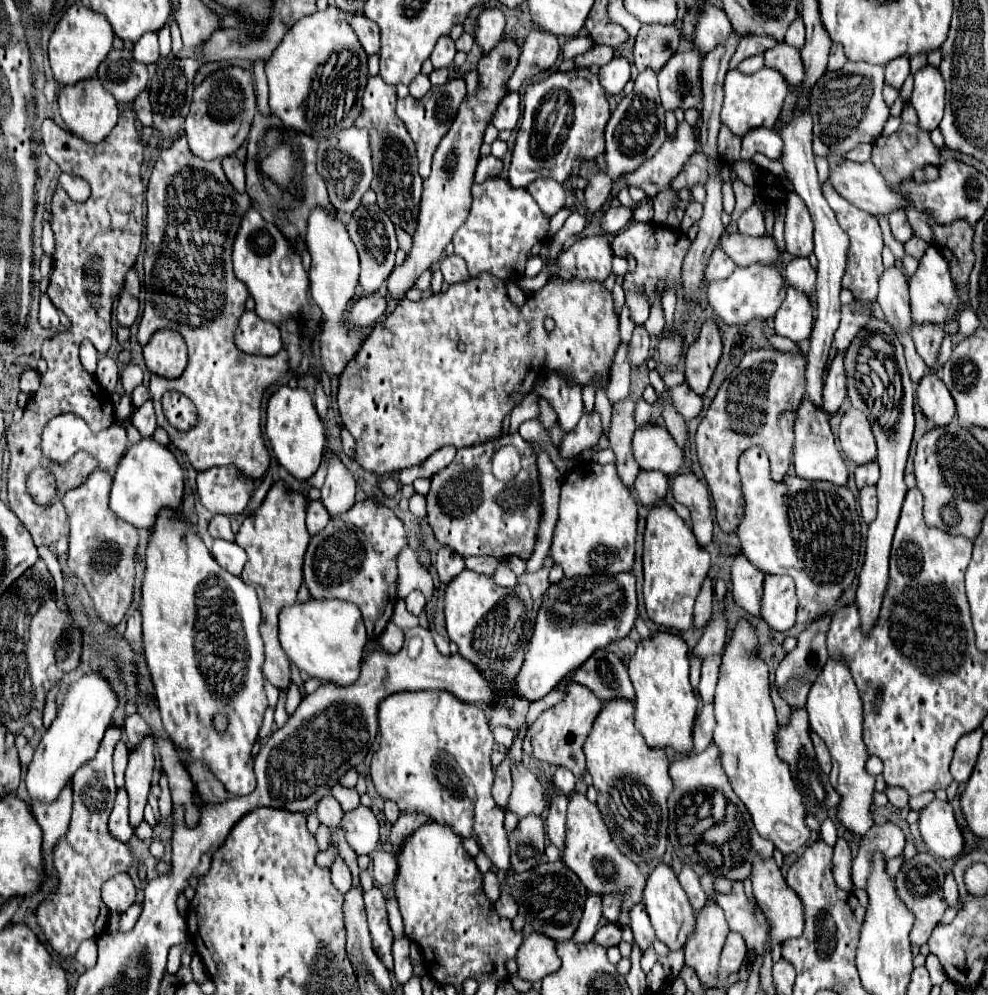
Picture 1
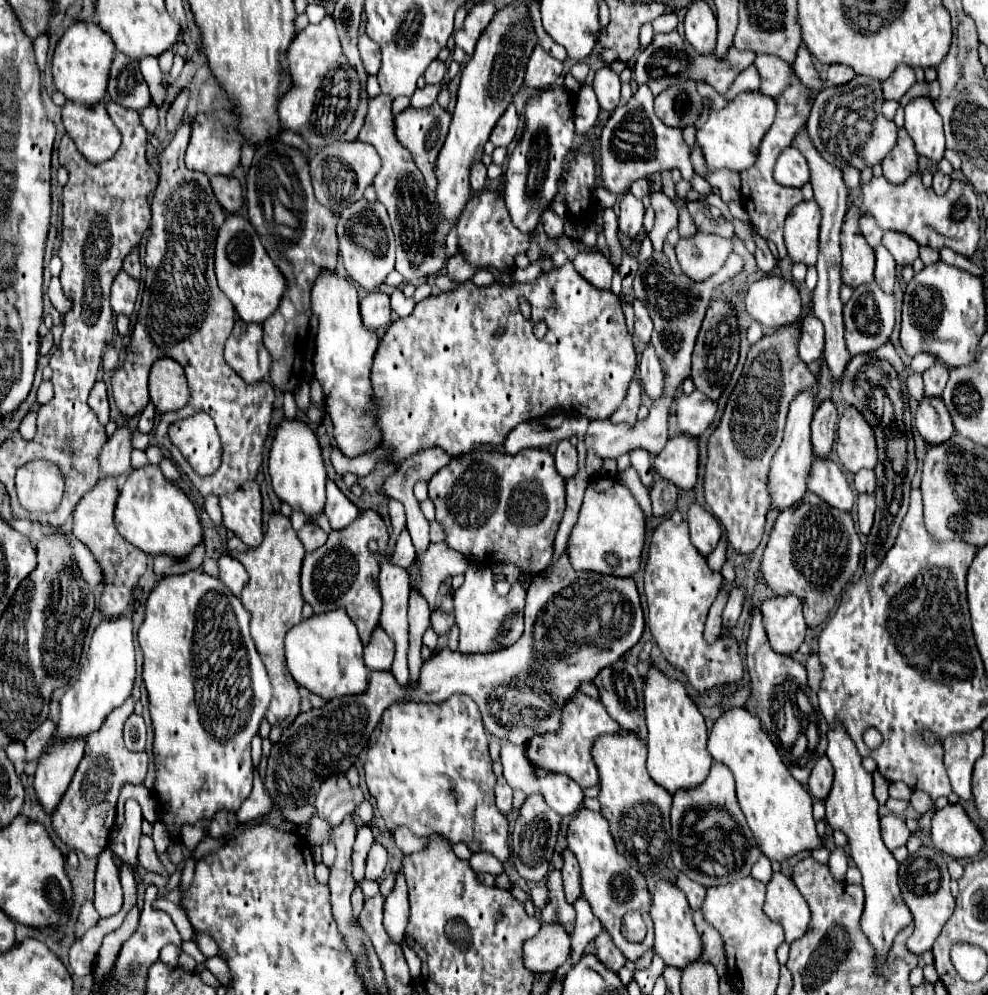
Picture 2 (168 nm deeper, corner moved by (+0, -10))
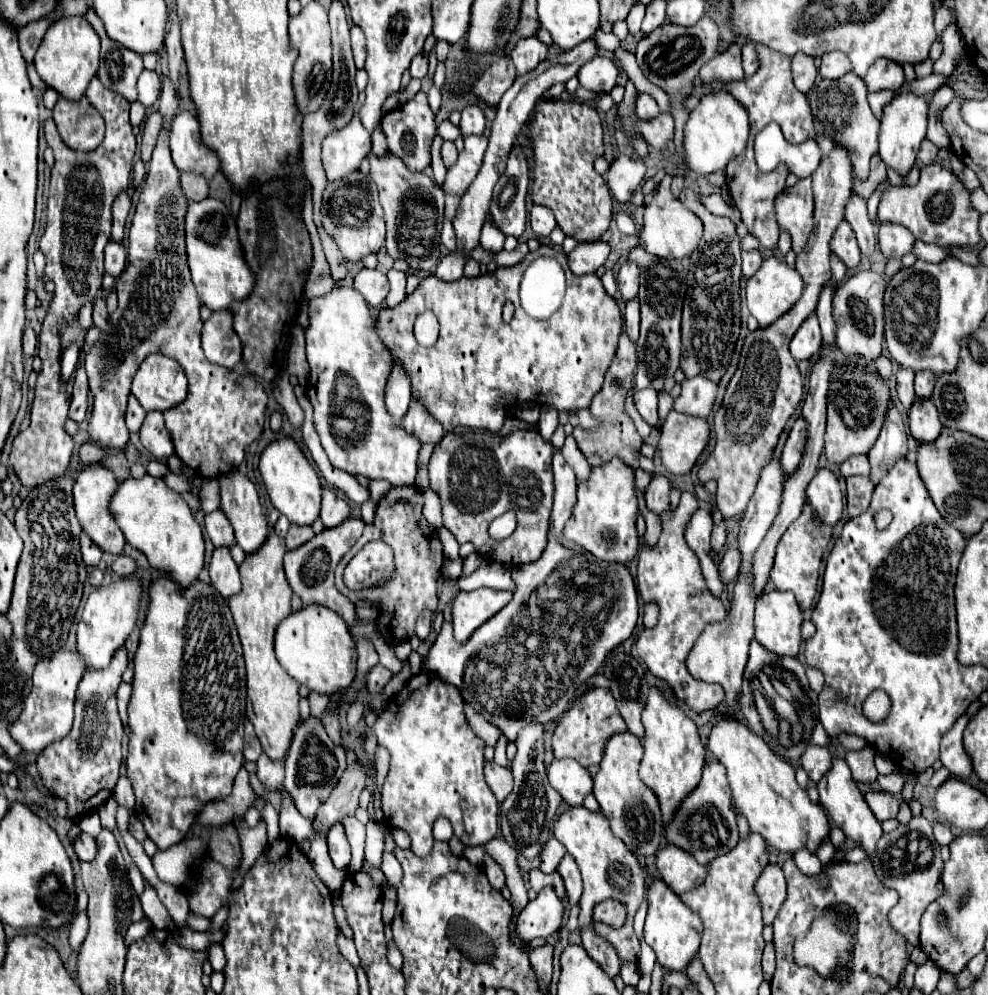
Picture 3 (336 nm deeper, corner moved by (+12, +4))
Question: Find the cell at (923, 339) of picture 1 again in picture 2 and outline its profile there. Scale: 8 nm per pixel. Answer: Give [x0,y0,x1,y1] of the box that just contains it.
[922,363,948,397]

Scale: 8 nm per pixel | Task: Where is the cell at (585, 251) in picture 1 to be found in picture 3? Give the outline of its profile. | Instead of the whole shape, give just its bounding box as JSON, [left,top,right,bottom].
[568,241,610,275]

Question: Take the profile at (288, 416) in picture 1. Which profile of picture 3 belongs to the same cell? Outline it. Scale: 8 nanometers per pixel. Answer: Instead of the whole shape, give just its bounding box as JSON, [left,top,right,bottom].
[258,437,322,525]

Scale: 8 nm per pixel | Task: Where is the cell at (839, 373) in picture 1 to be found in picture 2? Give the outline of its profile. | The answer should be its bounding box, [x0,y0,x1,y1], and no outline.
[810,399,838,459]

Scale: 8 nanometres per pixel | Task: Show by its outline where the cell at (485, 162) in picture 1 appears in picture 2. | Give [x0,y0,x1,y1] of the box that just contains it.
[470,163,486,191]

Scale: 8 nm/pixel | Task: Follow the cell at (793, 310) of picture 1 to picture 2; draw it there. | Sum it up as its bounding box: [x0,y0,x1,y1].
[798,313,824,365]

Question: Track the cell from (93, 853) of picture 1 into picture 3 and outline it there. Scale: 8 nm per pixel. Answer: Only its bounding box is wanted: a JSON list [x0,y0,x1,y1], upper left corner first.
[36,649,126,823]

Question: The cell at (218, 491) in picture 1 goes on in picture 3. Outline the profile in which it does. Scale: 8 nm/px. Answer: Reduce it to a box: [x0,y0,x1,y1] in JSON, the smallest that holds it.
[220,471,268,553]

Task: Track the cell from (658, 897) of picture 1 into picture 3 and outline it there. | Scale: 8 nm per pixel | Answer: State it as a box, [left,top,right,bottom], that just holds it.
[644,879,702,971]

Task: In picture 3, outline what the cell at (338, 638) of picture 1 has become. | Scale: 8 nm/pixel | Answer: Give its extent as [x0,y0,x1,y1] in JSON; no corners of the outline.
[274,605,356,695]

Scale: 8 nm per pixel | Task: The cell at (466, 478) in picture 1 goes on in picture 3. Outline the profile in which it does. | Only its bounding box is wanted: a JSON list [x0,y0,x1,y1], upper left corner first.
[428,431,554,569]

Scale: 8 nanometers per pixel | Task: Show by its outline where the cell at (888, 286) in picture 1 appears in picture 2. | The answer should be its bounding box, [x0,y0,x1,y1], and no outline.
[874,245,896,291]

